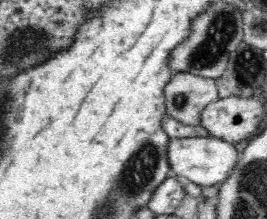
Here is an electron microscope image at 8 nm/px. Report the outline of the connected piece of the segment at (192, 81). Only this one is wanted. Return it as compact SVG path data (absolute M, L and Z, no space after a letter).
M174 73L165 86L167 115L186 126L202 126L202 111L219 98L215 79Z

